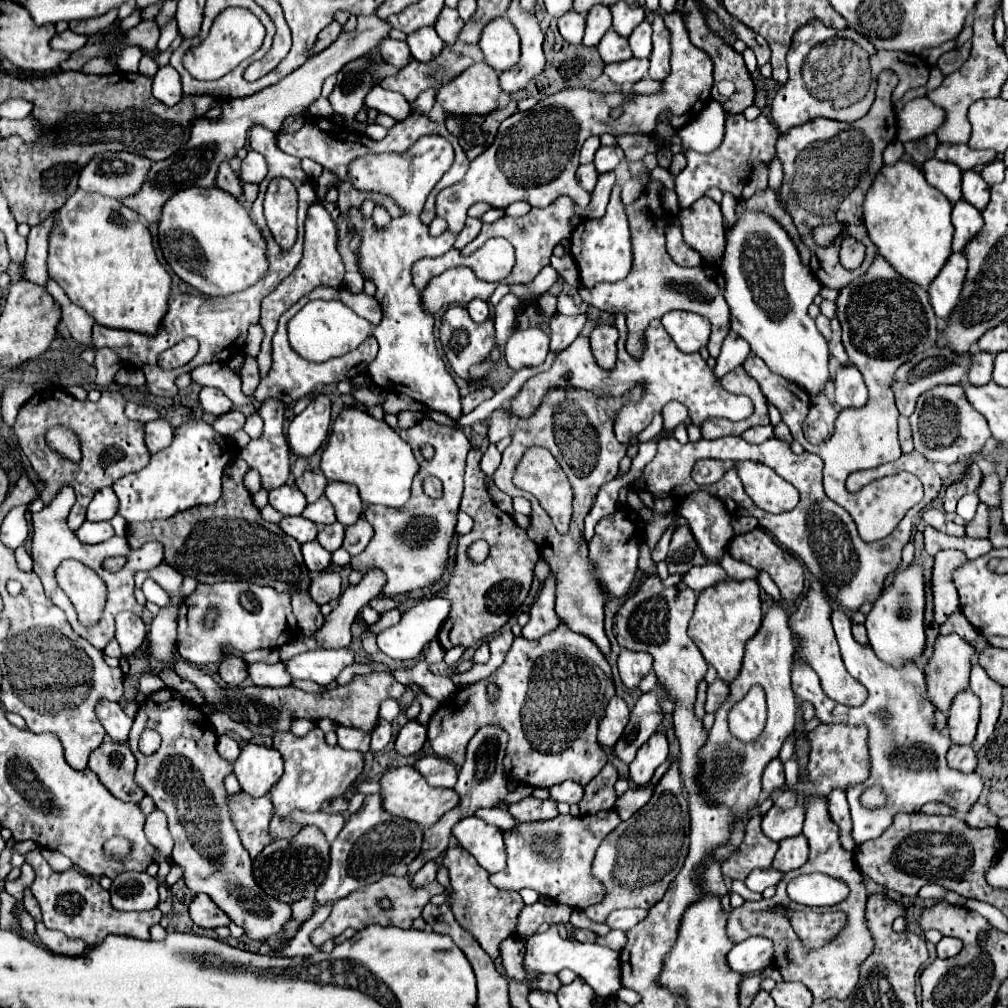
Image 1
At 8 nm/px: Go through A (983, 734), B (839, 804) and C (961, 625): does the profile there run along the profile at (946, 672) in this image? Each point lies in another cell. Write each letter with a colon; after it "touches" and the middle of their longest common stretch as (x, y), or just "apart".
A: touches (969, 673)
B: apart
C: touches (957, 634)

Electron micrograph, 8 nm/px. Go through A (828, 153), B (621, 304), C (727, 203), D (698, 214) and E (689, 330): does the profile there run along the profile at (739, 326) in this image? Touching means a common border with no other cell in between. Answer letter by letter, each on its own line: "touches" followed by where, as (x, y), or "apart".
A: touches (815, 275)
B: touches (724, 296)
C: touches (733, 221)
D: touches (724, 245)
E: apart

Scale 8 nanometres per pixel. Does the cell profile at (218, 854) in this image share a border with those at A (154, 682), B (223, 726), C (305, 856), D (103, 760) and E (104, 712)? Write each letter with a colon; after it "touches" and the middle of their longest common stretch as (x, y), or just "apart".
A: touches (156, 691)
B: touches (212, 727)
C: touches (261, 887)
D: touches (135, 768)
E: touches (129, 729)

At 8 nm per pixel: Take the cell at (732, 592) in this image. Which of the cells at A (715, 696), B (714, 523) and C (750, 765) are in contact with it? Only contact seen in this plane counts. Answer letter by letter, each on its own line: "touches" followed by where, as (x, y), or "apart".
A: touches (722, 679)
B: apart
C: touches (744, 648)

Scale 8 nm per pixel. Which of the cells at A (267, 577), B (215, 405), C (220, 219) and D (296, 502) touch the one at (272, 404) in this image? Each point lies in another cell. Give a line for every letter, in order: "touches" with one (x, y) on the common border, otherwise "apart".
A: touches (244, 460)
B: apart
C: apart
D: touches (276, 487)

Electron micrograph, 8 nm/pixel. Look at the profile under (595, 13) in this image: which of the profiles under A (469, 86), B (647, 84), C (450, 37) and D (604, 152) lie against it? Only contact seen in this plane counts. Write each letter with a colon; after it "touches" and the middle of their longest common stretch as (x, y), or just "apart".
A: apart
B: apart
C: apart
D: apart

